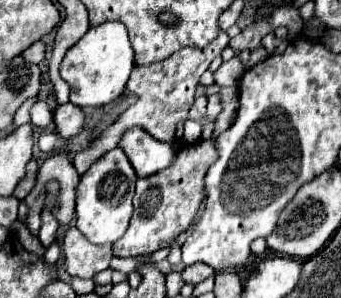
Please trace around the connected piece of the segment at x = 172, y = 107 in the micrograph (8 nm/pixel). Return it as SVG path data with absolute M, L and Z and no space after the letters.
M221 31L209 45L205 45L201 49L199 47L185 47L179 49L177 53L173 53L171 57L157 61L153 65L135 67L131 71L127 89L137 95L137 103L133 107L129 107L109 129L105 129L105 133L101 133L101 137L97 137L97 141L93 141L93 145L89 145L87 149L83 149L75 155L73 165L75 165L77 173L83 175L101 155L115 149L121 135L125 133L125 129L129 129L133 125L143 127L157 141L165 141L165 143L179 141L183 135L183 123L189 119L189 109L195 101L195 89L199 85L199 77L207 71L209 63L217 55L221 55L221 51L227 47L227 43L229 43L229 35Z

